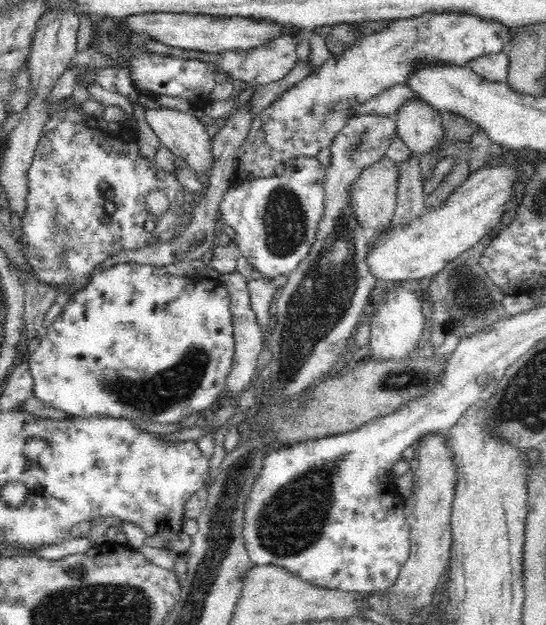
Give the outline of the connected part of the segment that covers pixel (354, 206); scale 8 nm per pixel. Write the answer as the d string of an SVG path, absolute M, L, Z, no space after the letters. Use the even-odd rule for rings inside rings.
M388 155L360 171L359 177L347 188L349 209L365 229L380 230L392 223L397 206L397 164Z

